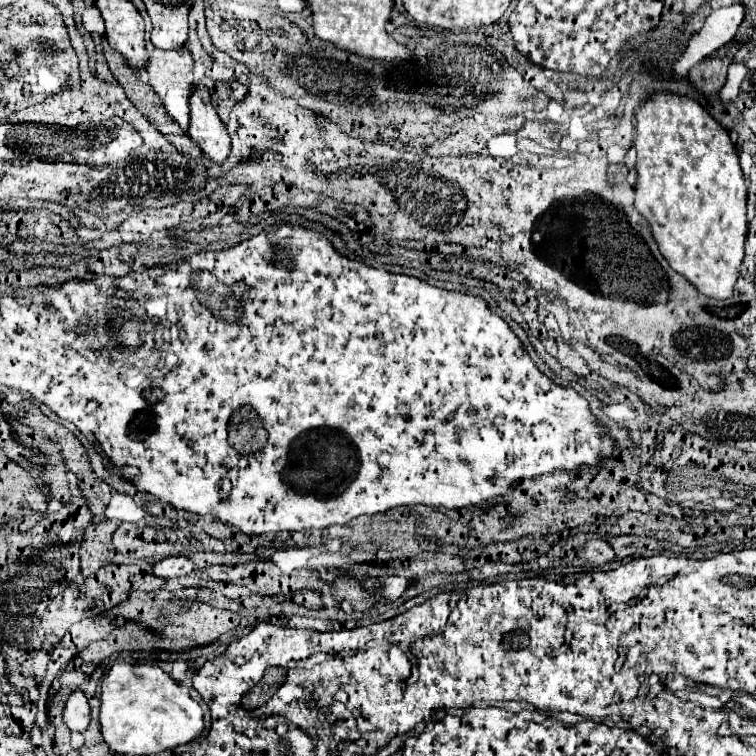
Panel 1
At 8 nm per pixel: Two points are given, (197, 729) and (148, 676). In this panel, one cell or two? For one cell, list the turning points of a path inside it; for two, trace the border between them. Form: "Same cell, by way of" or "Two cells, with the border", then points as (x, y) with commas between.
Same cell, by way of (157, 702)

